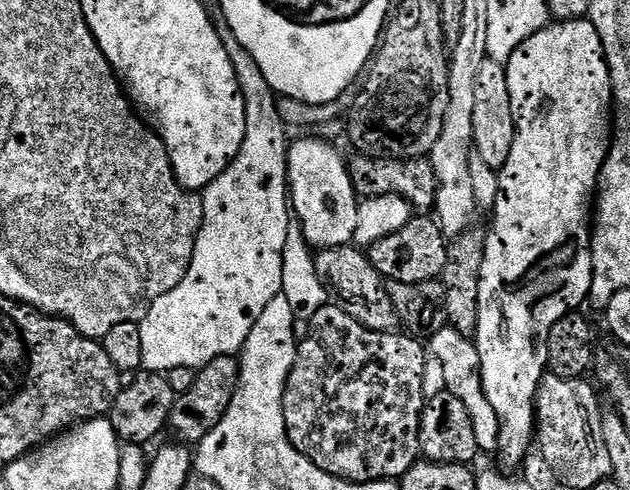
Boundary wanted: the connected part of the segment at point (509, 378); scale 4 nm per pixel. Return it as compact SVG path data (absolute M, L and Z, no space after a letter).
M589 17L580 19L564 19L551 21L544 29L532 33L528 41L524 41L516 53L504 65L508 77L508 97L512 101L512 117L514 118L514 140L512 153L508 153L508 161L497 172L499 193L492 210L494 220L490 223L490 231L486 235L483 247L484 261L480 269L480 317L478 318L478 334L476 342L480 353L480 373L484 385L484 397L496 409L496 417L501 425L501 437L496 452L502 458L501 466L518 467L522 458L529 453L536 439L536 420L534 417L534 398L538 392L540 381L548 374L548 333L560 317L569 315L571 311L581 308L590 298L592 289L592 253L590 252L590 236L592 234L592 204L598 190L598 177L602 174L602 166L610 151L612 138L612 92L610 90L610 70L606 64L606 54L600 41L600 33L596 33L596 25L592 25Z

